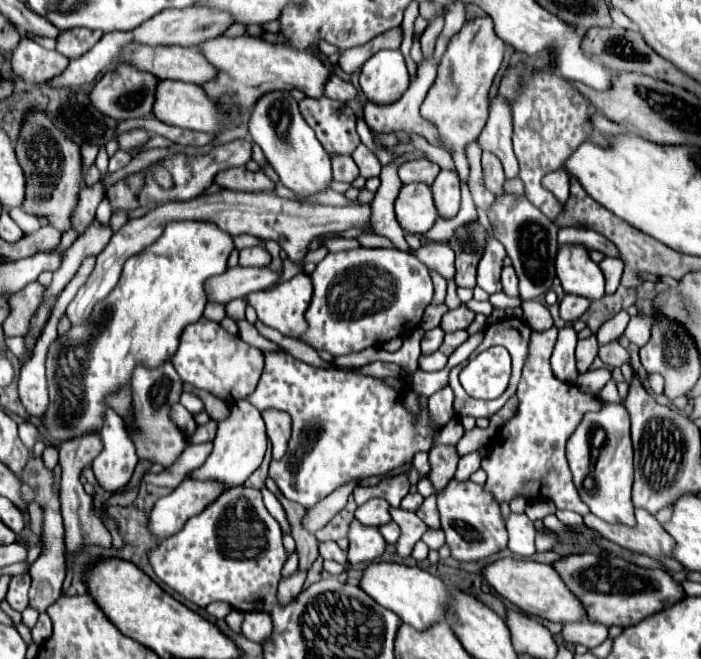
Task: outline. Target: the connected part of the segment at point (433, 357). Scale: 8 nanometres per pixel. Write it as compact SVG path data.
M432 352L432 354L422 354L418 360L418 368L422 372L438 372L446 366L446 356L442 352Z

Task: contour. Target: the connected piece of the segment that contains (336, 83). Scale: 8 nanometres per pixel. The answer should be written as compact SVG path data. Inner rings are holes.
M336 74L328 80L328 86L324 88L324 94L326 94L328 98L332 98L332 100L338 100L338 102L350 102L350 100L358 102L358 100L360 100L360 98L358 98L358 90L356 90L350 82L342 80L342 78L336 76Z

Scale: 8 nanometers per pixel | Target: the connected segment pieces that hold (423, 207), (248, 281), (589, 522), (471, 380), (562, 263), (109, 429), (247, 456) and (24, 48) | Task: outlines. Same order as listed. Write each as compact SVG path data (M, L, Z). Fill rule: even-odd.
M420 182L404 184L396 198L396 218L404 232L410 234L428 232L438 220L430 186Z
M236 266L228 268L222 276L214 276L206 284L208 300L228 304L234 298L246 296L248 292L266 290L276 284L282 276L282 270L272 270L268 266L252 268L252 266Z
M636 510L636 526L628 528L626 524L604 524L604 520L600 520L598 516L584 516L584 524L588 528L594 528L600 536L604 536L606 540L632 550L632 552L640 552L646 556L670 556L670 550L674 546L672 536L662 528L662 524L644 510Z
M492 346L468 360L460 372L460 384L472 398L498 398L508 388L510 380L510 356L506 348Z
M576 244L574 246L562 246L558 250L558 258L556 258L556 274L558 274L566 294L586 296L592 302L604 298L604 274L600 272L600 266L590 260L588 250L584 246L576 246Z
M110 408L104 412L102 418L104 424L100 430L100 438L104 448L94 458L92 470L96 474L98 484L114 492L116 488L124 486L130 480L138 464L138 456L124 420Z
M242 398L232 406L230 416L218 424L218 434L214 438L214 448L212 448L210 456L206 458L206 462L200 468L190 472L190 478L202 480L202 482L214 480L222 488L240 486L262 464L266 444L268 444L268 436L266 436L262 414L258 412L256 406L252 406L246 398Z
M22 34L16 50L12 52L10 66L14 76L24 82L46 82L66 70L68 58L60 52L50 52L38 46L34 40Z

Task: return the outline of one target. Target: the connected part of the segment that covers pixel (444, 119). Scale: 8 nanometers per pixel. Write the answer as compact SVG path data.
M476 18L468 20L462 30L452 36L448 42L444 60L438 68L438 78L426 94L426 100L420 106L420 114L424 120L436 126L438 140L450 150L460 179L468 184L470 164L466 158L466 144L476 140L488 120L488 92L492 82L500 70L504 56L504 42L496 36L492 18Z

